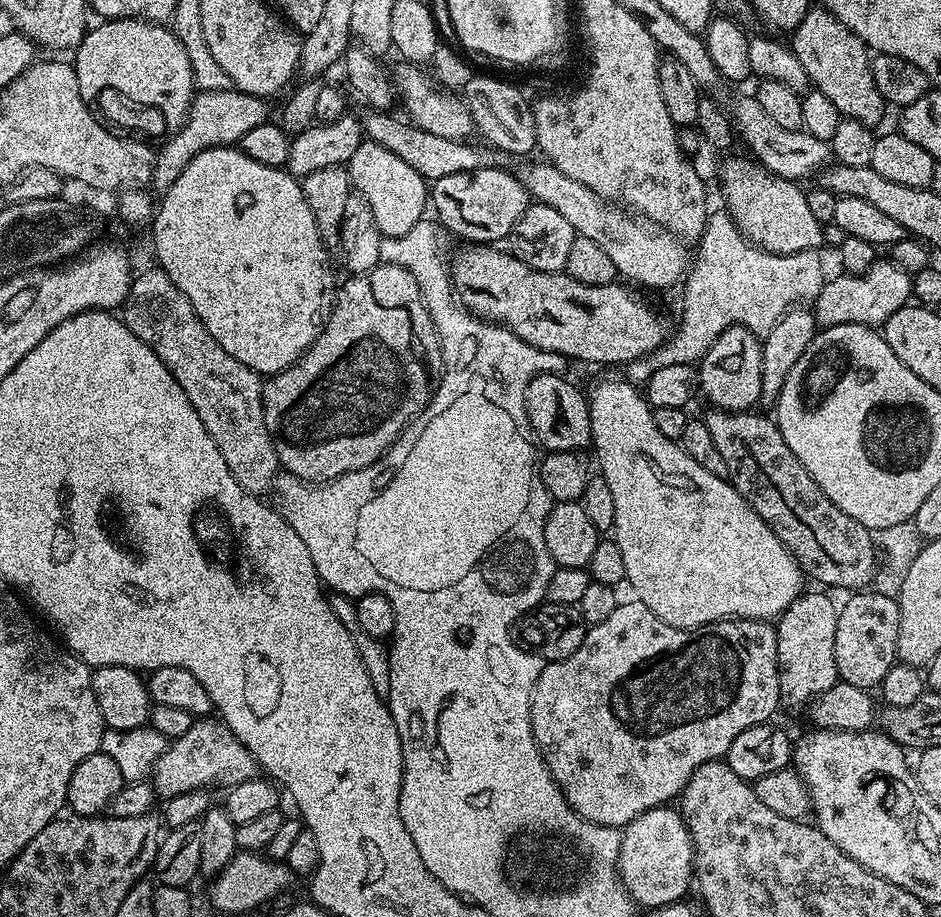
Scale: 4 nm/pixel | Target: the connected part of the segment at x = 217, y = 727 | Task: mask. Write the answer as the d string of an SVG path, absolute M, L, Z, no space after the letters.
M193 719L190 730L182 738L171 741L168 748L158 758L150 780L161 797L186 794L199 788L211 789L212 784L231 786L258 776L258 765L243 742L229 730L219 719Z

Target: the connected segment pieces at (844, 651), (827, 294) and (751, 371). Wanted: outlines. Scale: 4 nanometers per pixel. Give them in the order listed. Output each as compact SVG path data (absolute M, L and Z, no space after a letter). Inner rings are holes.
M860 590L838 608L838 630L834 630L834 662L840 680L869 690L875 689L886 678L886 670L897 663L896 643L900 606L884 592Z
M888 258L877 259L860 276L839 274L825 279L822 290L814 301L814 315L820 328L839 324L861 324L867 328L879 329L899 308L913 299L912 276L899 264Z
M740 324L726 329L706 350L698 362L698 388L704 391L713 409L721 412L747 412L761 403L762 390L762 340Z

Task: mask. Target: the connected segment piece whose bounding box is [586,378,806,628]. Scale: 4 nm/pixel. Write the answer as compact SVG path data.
M627 378L620 380L600 380L592 388L592 393L587 393L588 413L592 419L592 443L596 448L596 460L600 463L599 475L604 477L606 486L610 486L610 494L614 497L614 526L612 532L614 539L618 542L618 550L622 550L622 559L626 566L624 579L627 587L632 587L635 599L640 600L649 608L654 610L662 622L666 622L675 628L700 628L704 624L714 624L717 620L766 620L775 621L788 609L790 602L794 602L802 594L806 577L800 570L800 564L790 554L790 550L762 522L758 513L744 501L742 494L728 480L718 478L710 474L710 470L702 470L690 454L686 454L677 441L665 438L658 431L658 425L654 422L653 407L642 395L641 389L632 384Z

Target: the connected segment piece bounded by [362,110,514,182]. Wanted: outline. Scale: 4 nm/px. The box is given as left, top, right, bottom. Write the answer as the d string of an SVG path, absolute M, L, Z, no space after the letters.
M382 110L369 111L368 116L363 117L362 127L365 135L379 145L386 147L391 153L397 154L408 166L418 171L418 174L428 182L434 182L438 178L447 175L469 172L474 169L508 168L513 163L513 157L503 153L500 149L493 148L489 144L482 146L470 146L471 143L439 137L438 134L427 133L421 128L400 121Z

